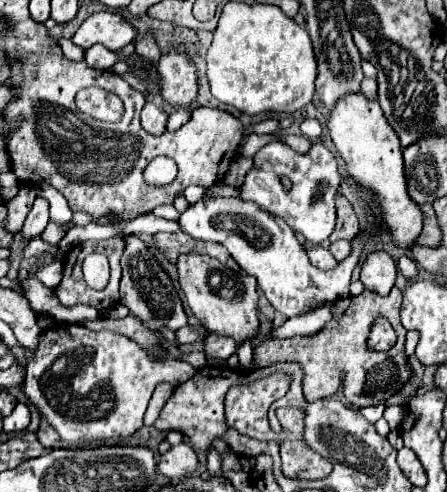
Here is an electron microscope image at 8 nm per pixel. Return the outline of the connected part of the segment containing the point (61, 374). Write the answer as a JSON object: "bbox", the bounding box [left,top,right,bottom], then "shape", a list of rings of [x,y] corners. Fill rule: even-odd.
{"bbox":[23,324,195,448],"shape":[[[55,324],[53,328],[41,334],[35,356],[31,352],[25,354],[29,366],[27,366],[23,390],[27,398],[45,414],[51,426],[59,432],[63,444],[71,448],[117,444],[123,438],[133,436],[143,426],[143,414],[147,410],[155,386],[167,380],[175,380],[183,384],[195,374],[195,368],[191,364],[175,360],[169,352],[165,360],[151,360],[147,352],[131,338],[111,330],[93,332],[81,324]]]}

